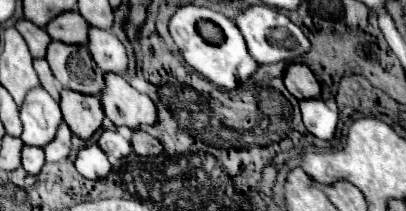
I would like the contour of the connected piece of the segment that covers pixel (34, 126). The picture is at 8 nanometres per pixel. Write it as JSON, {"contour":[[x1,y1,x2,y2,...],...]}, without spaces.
{"contour":[[32,88,20,106,20,122,24,128,20,134,24,144,44,146,54,138,62,122,60,106,44,88]]}

